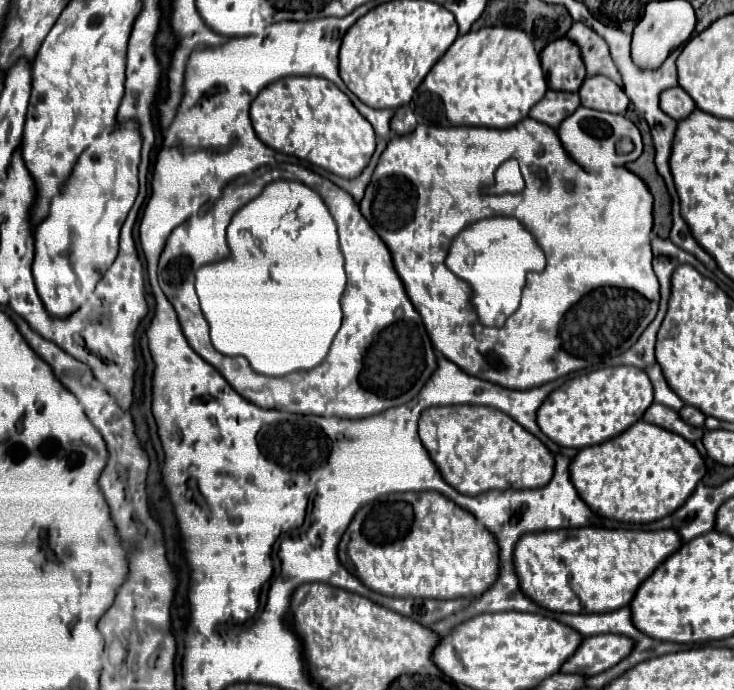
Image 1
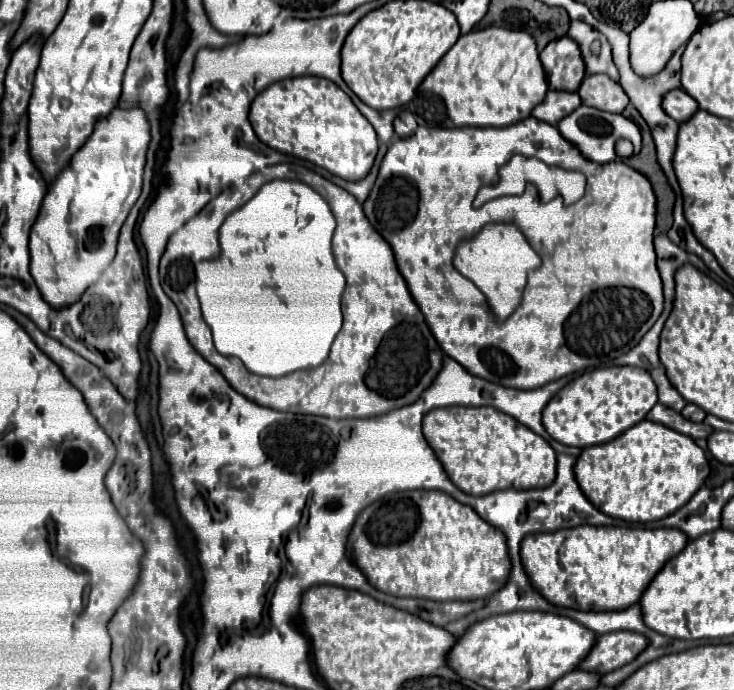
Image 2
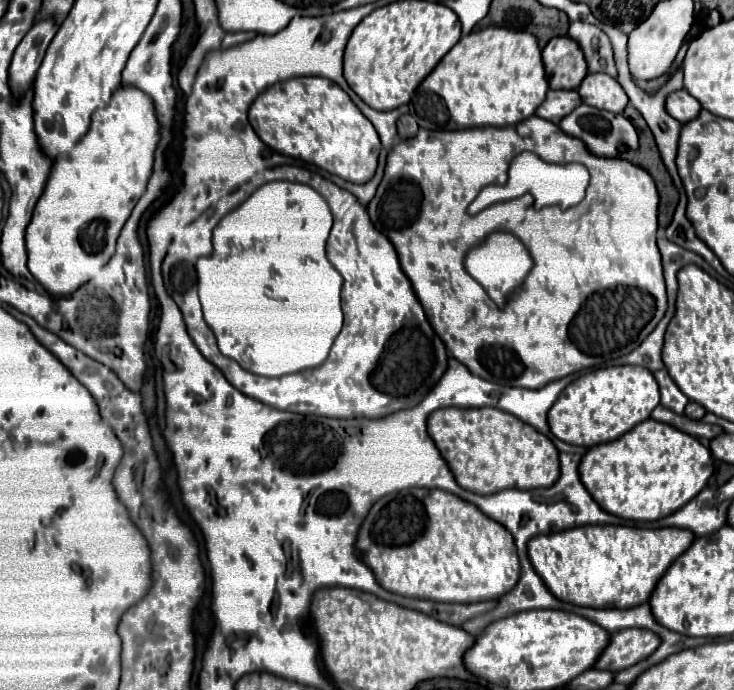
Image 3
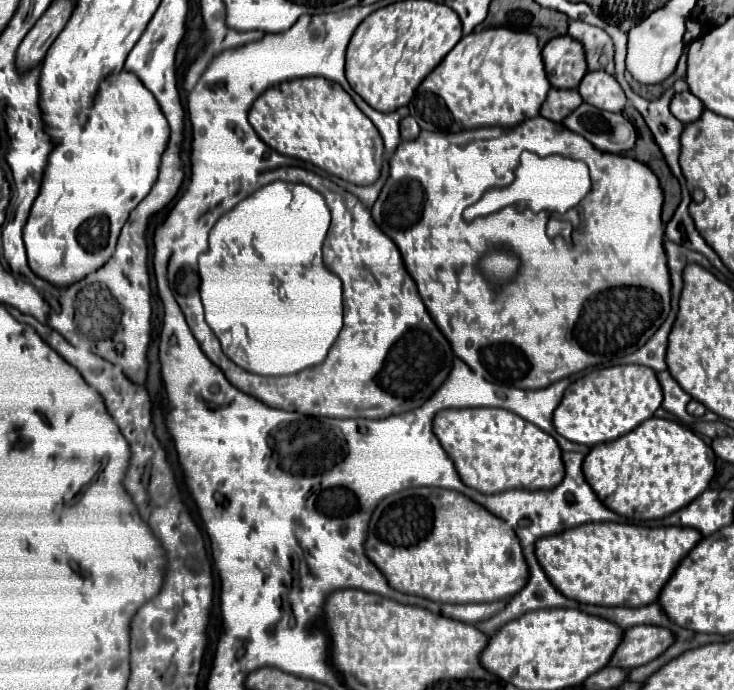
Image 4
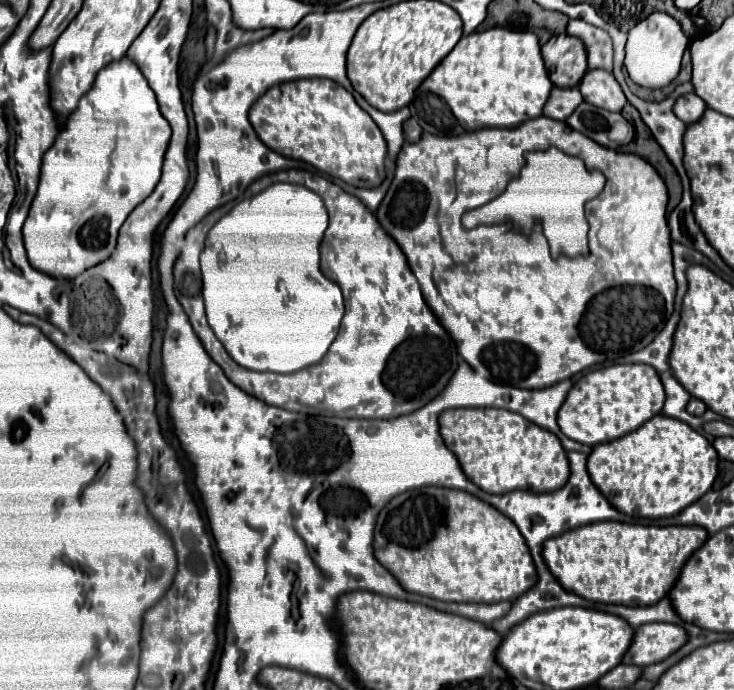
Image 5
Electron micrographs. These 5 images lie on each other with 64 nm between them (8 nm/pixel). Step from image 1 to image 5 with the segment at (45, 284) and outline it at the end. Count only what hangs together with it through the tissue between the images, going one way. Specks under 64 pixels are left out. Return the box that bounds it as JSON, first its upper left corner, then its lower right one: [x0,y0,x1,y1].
[22,58,170,278]

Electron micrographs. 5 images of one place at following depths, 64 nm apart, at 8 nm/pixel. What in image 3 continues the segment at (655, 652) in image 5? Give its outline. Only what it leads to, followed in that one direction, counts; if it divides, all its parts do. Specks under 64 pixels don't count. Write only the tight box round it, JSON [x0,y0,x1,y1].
[594,628,660,672]

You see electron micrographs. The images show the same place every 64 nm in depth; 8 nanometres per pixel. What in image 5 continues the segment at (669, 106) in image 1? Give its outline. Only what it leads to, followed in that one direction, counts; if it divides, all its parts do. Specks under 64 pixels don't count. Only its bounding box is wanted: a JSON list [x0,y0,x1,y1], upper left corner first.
[674,94,706,124]

